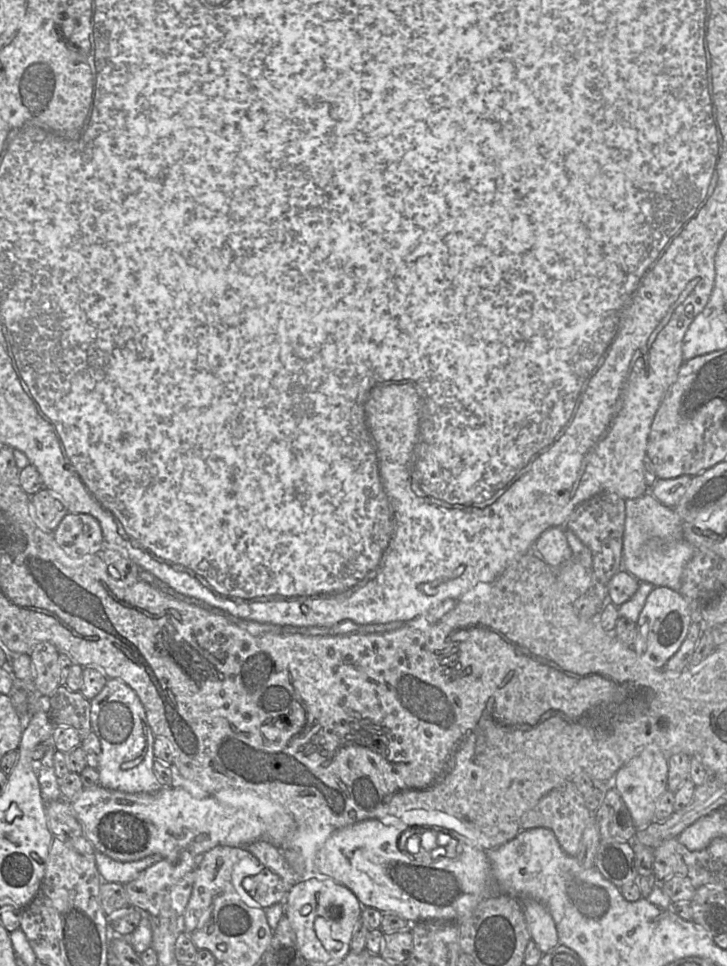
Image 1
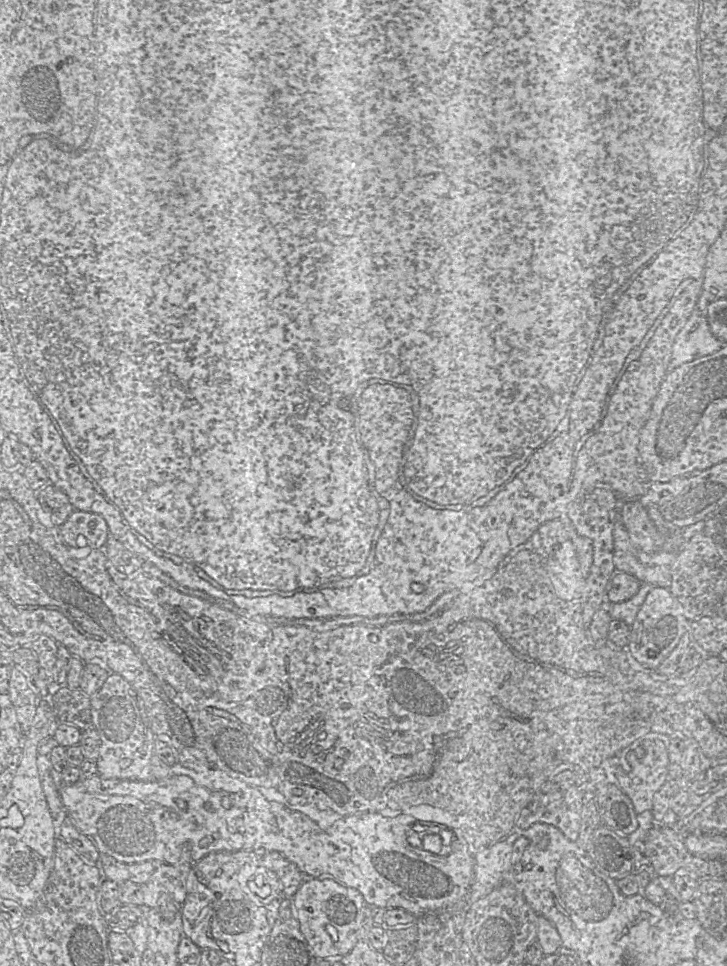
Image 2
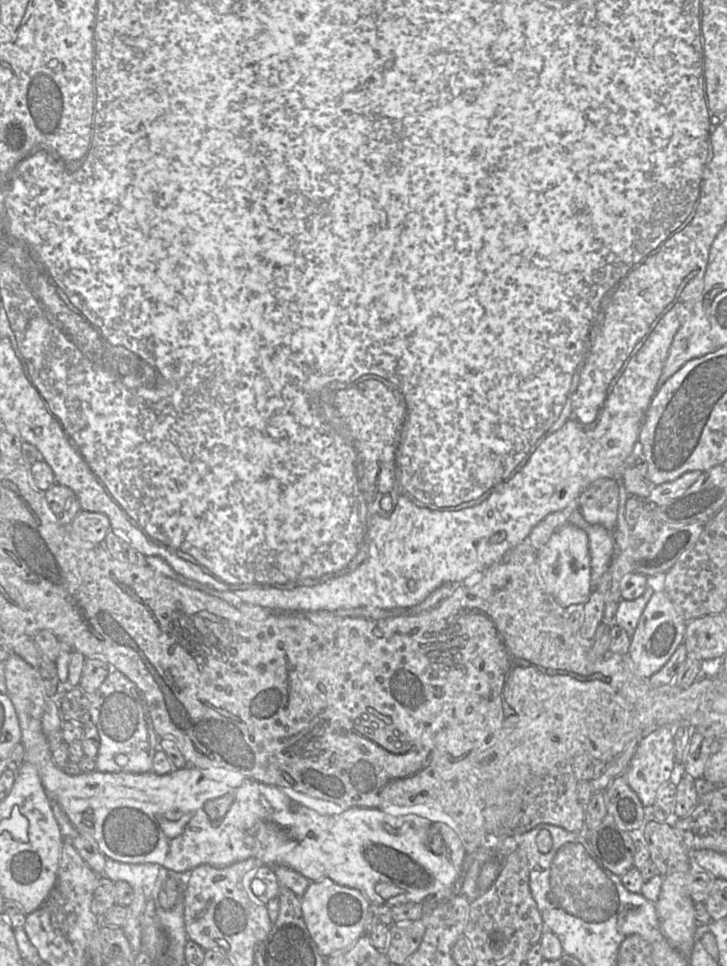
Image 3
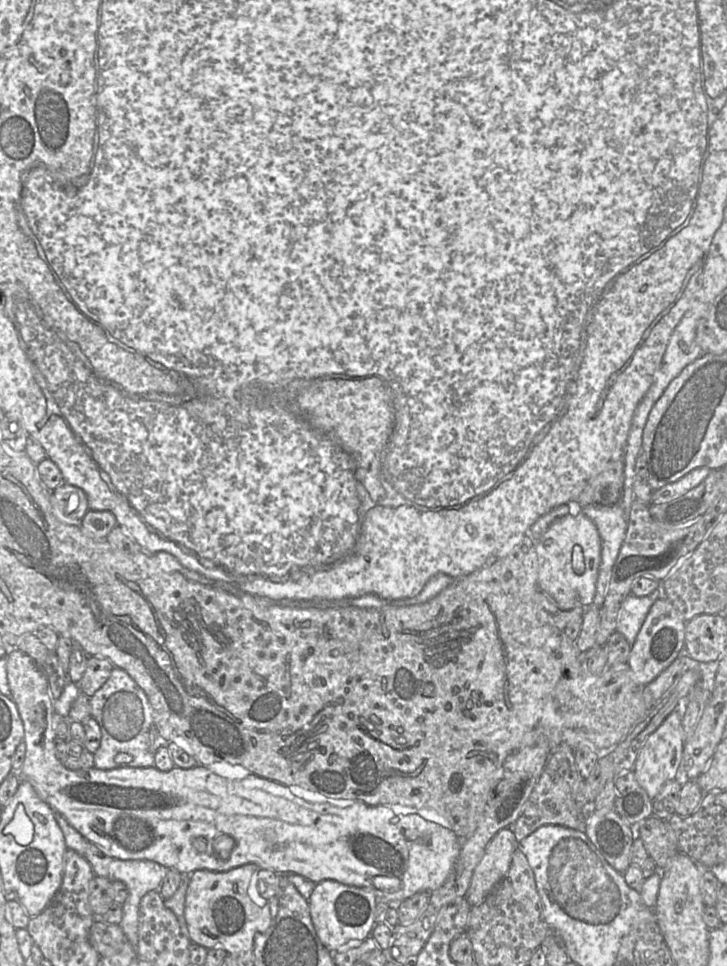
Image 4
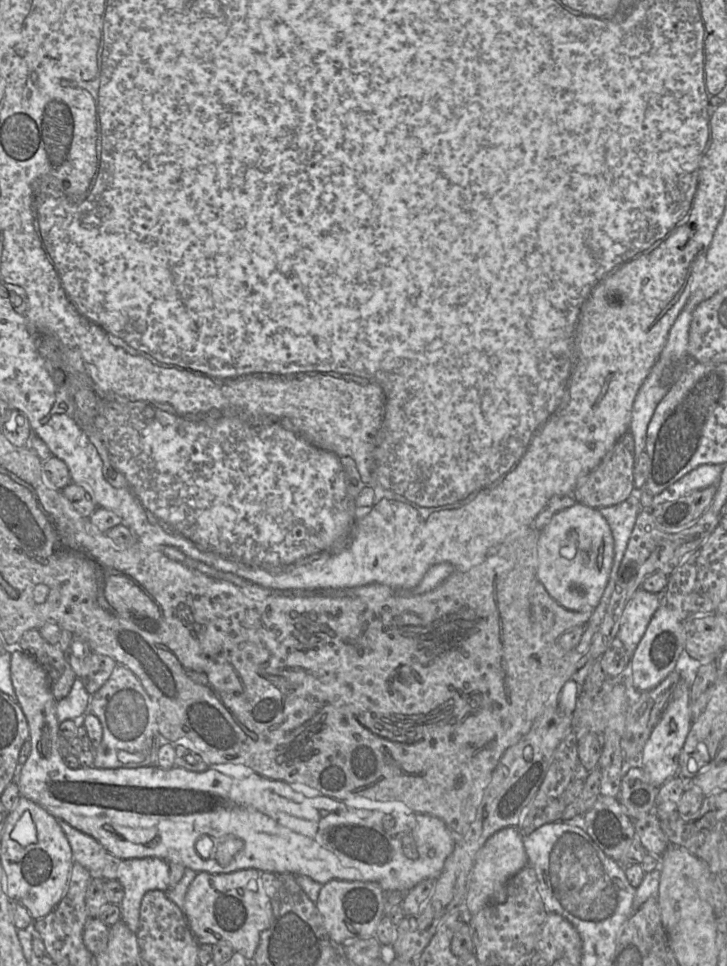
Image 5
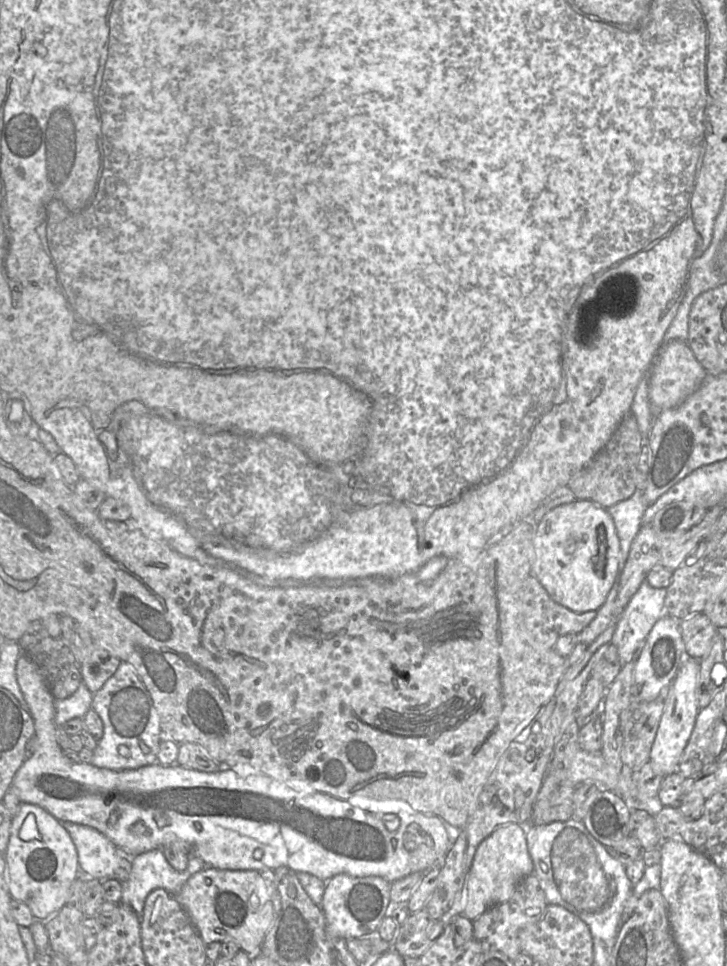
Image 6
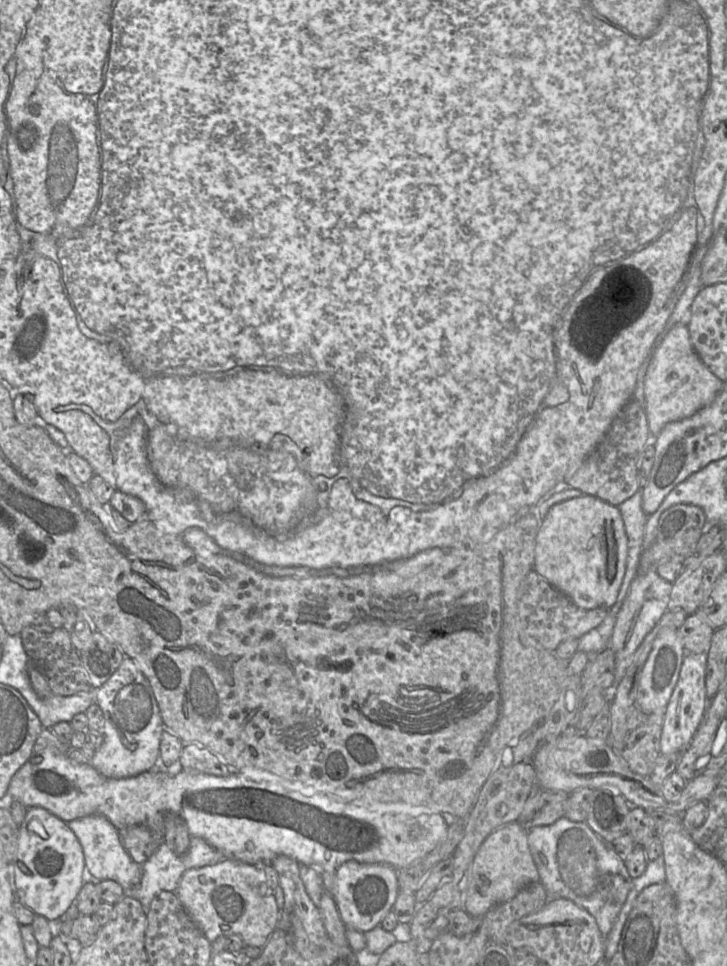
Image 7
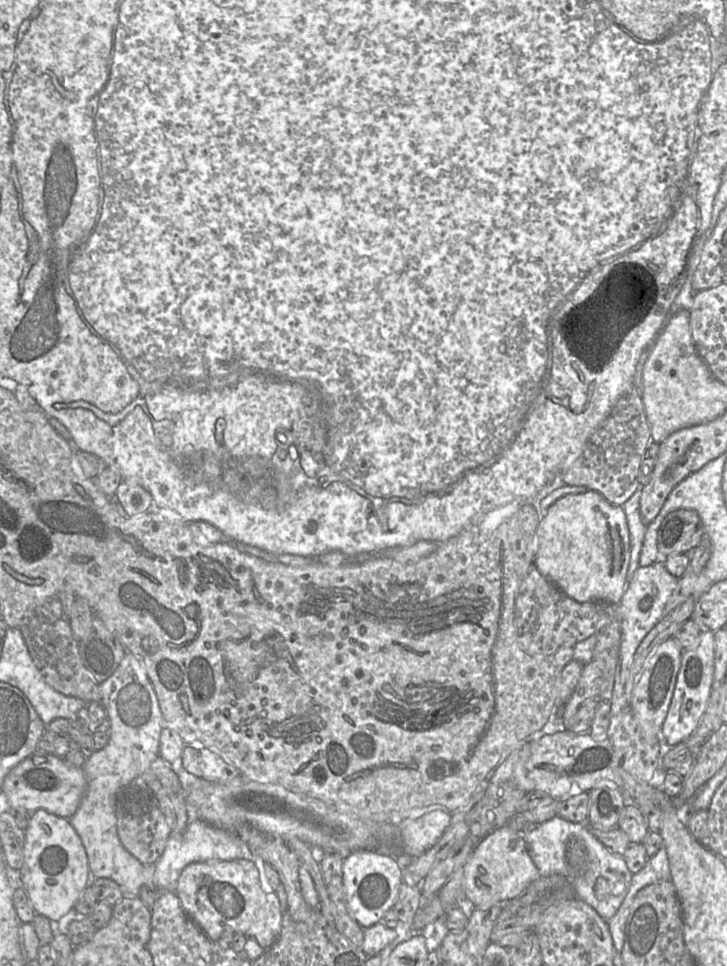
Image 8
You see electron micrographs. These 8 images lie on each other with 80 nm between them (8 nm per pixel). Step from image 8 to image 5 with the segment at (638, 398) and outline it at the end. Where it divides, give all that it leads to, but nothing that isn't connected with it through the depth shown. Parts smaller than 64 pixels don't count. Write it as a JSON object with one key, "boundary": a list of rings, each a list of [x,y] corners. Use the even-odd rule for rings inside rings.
{"boundary":[[[628,431],[614,444],[602,460],[579,479],[571,495],[576,503],[592,508],[612,506],[626,500],[634,491],[634,439]]]}

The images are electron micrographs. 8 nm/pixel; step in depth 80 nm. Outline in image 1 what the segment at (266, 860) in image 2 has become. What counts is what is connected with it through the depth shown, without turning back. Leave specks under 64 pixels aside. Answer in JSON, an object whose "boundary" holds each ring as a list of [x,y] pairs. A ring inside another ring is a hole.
{"boundary":[[[257,841],[247,846],[231,846],[231,847],[246,847],[247,850],[250,853],[252,853],[263,866],[273,871],[282,879],[287,891],[299,882],[299,877],[291,869],[287,860],[283,856],[282,852],[277,847],[273,846],[272,844],[268,842],[264,842],[264,841]]]}

